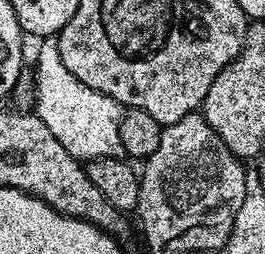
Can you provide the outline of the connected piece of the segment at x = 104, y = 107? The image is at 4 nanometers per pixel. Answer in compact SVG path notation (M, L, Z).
M51 37L44 38L39 47L39 56L33 68L34 86L37 98L33 103L34 114L45 121L45 129L65 145L74 159L90 161L99 158L113 158L123 155L121 145L121 117L124 108L113 97L97 89L89 89L65 69L58 55L58 45Z

